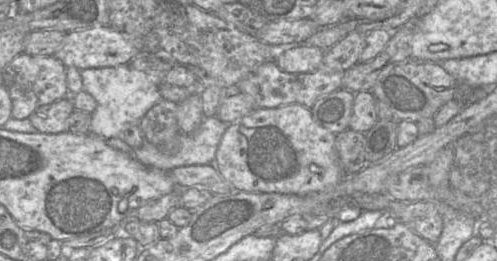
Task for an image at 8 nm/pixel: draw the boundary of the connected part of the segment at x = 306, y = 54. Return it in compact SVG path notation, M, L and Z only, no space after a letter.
M297 44L285 49L274 62L285 72L313 73L320 69L324 53L319 47Z

